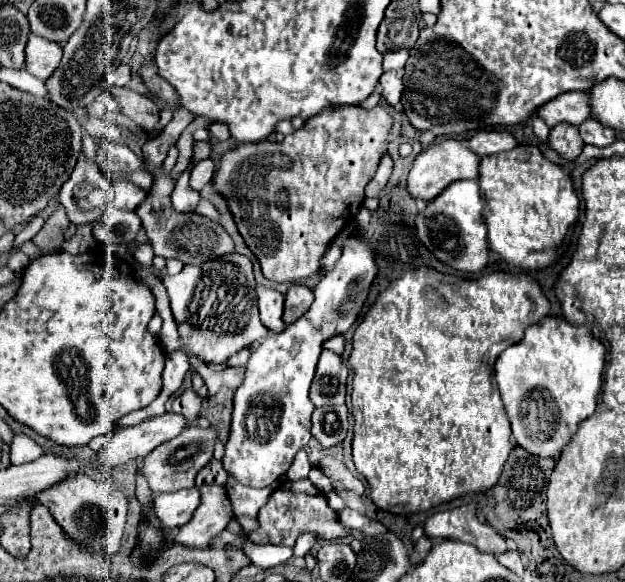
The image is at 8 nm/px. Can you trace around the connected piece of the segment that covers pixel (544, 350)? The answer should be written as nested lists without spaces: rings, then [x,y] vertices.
[[[545,317],[525,329],[519,343],[499,353],[495,379],[519,447],[537,457],[559,459],[583,419],[593,415],[603,385],[605,345],[587,327],[569,325],[563,317]]]

